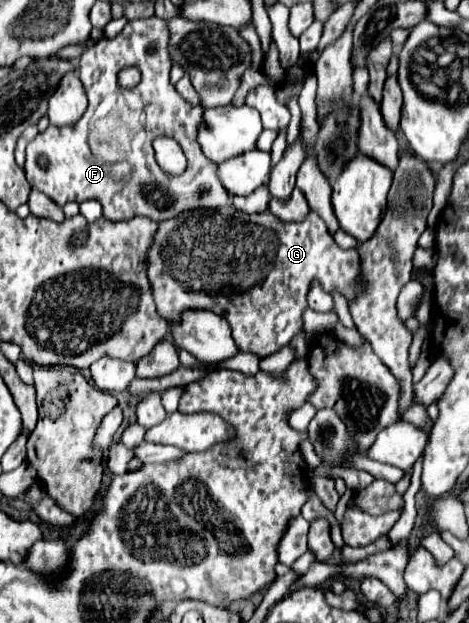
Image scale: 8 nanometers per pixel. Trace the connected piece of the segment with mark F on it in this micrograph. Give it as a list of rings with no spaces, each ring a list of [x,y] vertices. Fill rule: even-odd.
[[[152,17],[152,19],[140,19],[140,21],[130,21],[116,37],[106,39],[96,43],[94,47],[86,49],[80,57],[80,79],[86,87],[88,95],[88,109],[84,117],[72,125],[72,127],[48,127],[44,133],[40,133],[26,149],[26,179],[28,183],[48,195],[54,203],[64,207],[68,201],[88,201],[88,199],[98,199],[104,207],[104,217],[110,221],[124,221],[132,219],[136,215],[150,217],[152,221],[164,221],[174,215],[178,215],[184,209],[196,209],[196,207],[222,207],[228,203],[228,193],[224,191],[222,183],[216,177],[216,165],[206,159],[196,143],[196,127],[200,123],[202,107],[188,103],[170,83],[170,57],[166,51],[168,45],[168,29],[166,21]],[[134,63],[140,73],[142,81],[132,87],[120,87],[118,85],[118,73]],[[172,133],[172,139],[180,143],[184,149],[184,155],[188,159],[188,167],[182,175],[172,177],[166,175],[154,161],[154,149],[152,141],[160,135]],[[44,157],[46,165],[42,167],[38,159]]]

